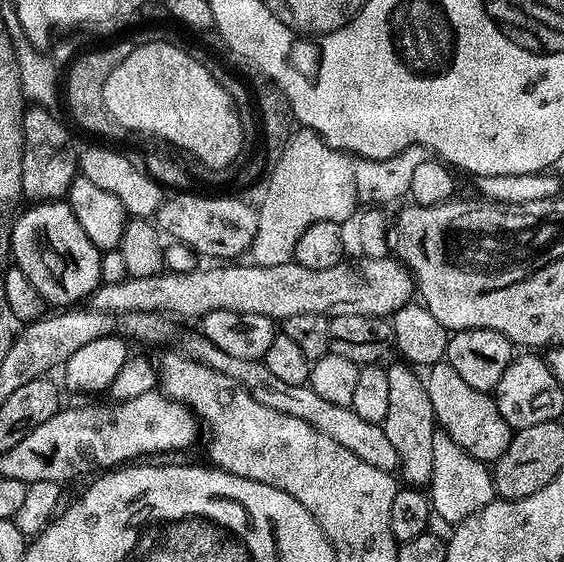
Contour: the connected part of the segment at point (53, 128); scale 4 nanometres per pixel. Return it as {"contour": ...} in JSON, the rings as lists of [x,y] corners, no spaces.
{"contour":[[[28,107],[24,113],[22,126],[22,152],[20,155],[20,187],[23,196],[29,197],[29,202],[43,203],[46,201],[59,201],[67,198],[68,188],[72,180],[78,176],[78,153],[72,150],[72,137],[68,129],[52,114],[48,107]]]}

